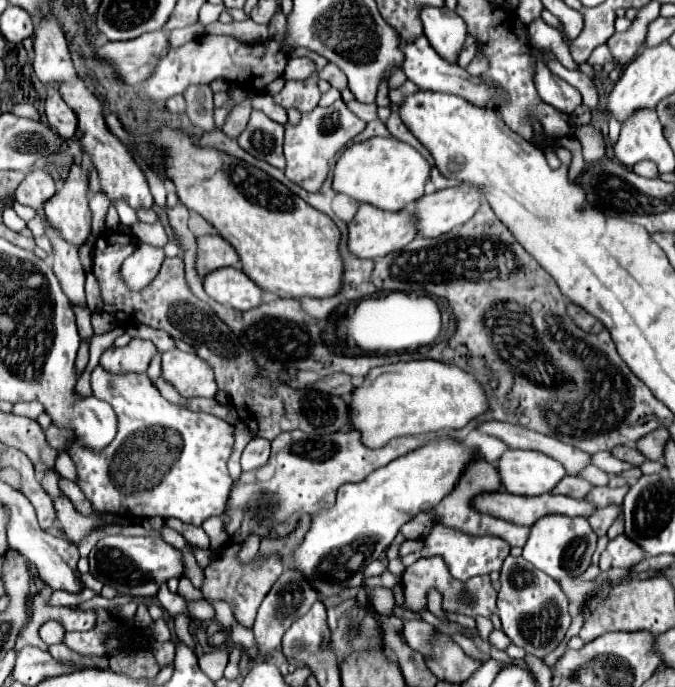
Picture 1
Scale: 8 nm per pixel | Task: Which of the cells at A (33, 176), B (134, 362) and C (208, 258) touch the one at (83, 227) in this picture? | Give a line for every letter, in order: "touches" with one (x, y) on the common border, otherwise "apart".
A: touches (50, 197)
B: apart
C: apart

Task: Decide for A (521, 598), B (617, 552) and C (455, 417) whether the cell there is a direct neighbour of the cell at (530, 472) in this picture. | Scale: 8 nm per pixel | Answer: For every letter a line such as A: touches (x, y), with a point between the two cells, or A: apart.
A: apart
B: apart
C: apart

